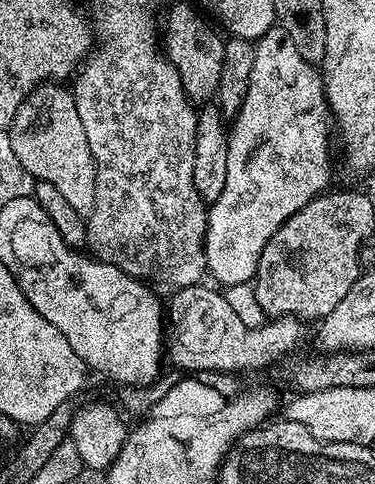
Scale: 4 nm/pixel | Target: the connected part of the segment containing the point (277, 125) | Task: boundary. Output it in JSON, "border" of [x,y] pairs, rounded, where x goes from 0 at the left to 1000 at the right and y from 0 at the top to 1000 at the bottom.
{"border":[[[739,50],[688,79],[677,105],[683,124],[672,130],[661,190],[608,273],[608,366],[597,397],[587,397],[587,413],[557,419],[549,455],[549,554],[557,572],[571,572],[592,595],[659,589],[688,564],[688,539],[715,496],[811,421],[851,407],[880,376],[885,246],[851,138],[800,116],[779,74]]]}

